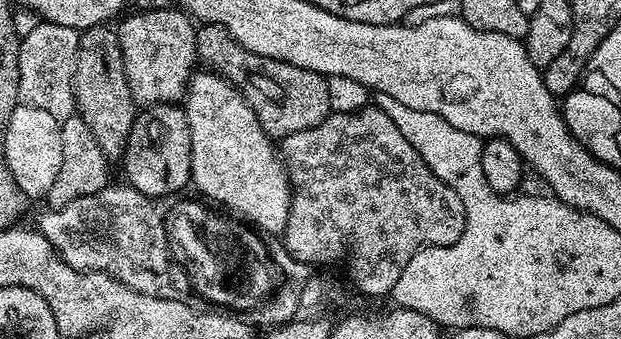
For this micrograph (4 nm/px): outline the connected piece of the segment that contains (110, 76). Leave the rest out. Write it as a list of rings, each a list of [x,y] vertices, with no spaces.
[[[103,24],[80,30],[73,90],[77,100],[76,116],[81,117],[87,127],[91,127],[91,135],[95,135],[107,160],[111,163],[120,162],[125,156],[127,135],[131,135],[139,106],[133,100],[131,87],[127,87],[123,51],[119,47],[116,28]]]

